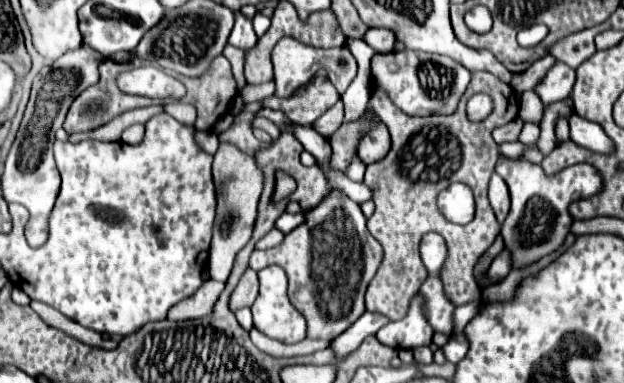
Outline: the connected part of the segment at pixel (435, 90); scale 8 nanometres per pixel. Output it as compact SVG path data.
M402 50L372 58L372 84L380 84L392 102L410 116L452 114L470 82L470 72L448 56Z

